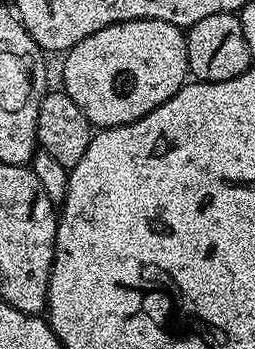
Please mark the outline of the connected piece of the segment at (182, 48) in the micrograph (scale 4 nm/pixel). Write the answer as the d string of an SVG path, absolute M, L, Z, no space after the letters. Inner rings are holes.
M134 19L102 27L102 31L94 31L94 35L82 39L82 43L63 54L62 61L63 92L68 93L70 99L78 103L78 107L82 107L82 115L86 115L88 122L100 129L113 129L142 119L147 113L166 103L166 99L173 97L189 76L185 30L162 19Z

